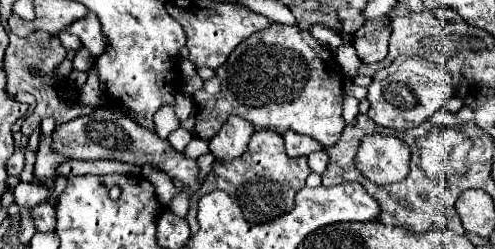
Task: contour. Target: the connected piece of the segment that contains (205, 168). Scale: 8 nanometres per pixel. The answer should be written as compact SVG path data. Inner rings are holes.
M207 153L207 155L201 155L199 159L197 159L197 163L199 163L199 177L197 177L197 183L199 185L203 185L205 183L205 179L207 179L207 175L211 173L211 169L213 169L213 155L211 153Z

